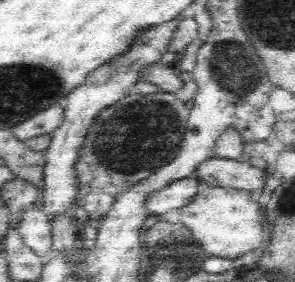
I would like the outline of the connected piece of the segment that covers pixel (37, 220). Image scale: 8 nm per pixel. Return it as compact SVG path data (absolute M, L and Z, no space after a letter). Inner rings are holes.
M40 207L25 210L18 222L17 232L22 242L41 259L46 260L52 251L53 233L50 219Z

